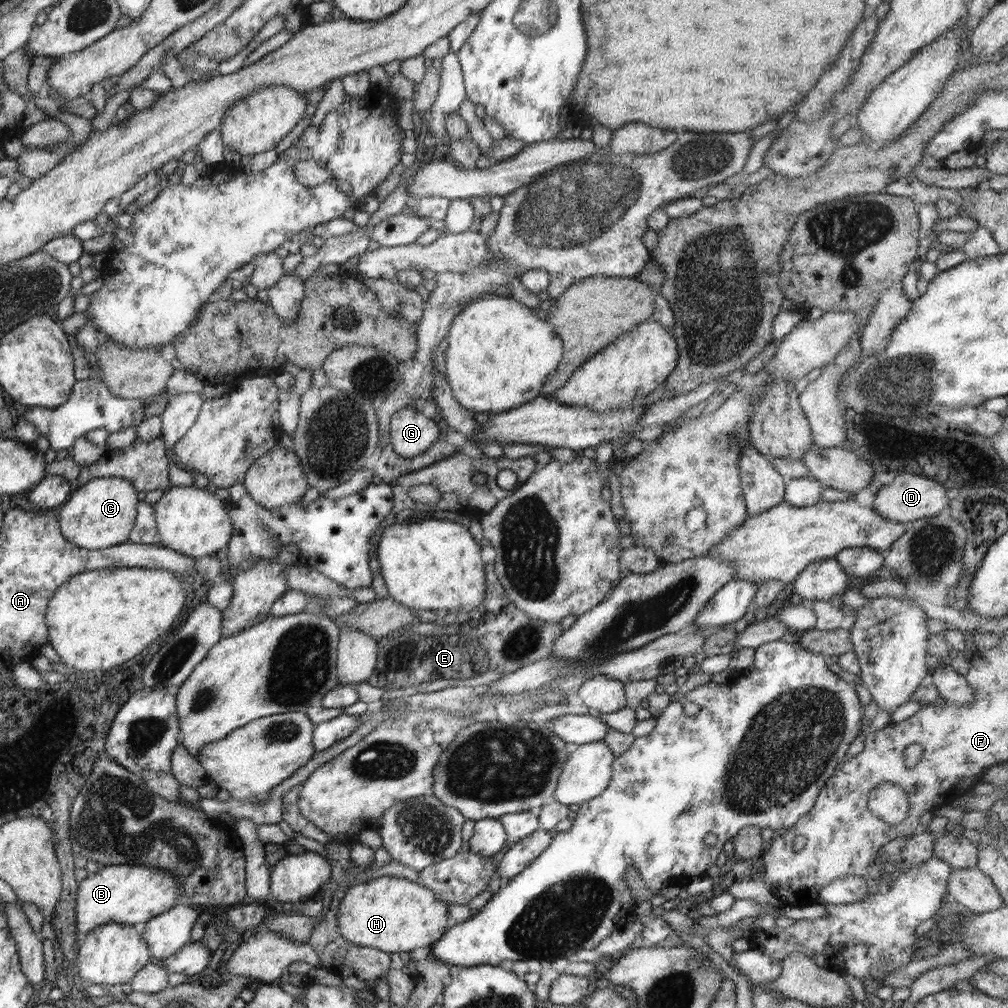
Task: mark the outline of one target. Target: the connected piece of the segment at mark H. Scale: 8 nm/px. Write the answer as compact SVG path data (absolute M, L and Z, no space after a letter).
M383 876L365 883L356 883L348 888L337 910L342 936L360 946L377 948L382 952L407 952L415 948L426 948L437 940L448 929L448 905L434 897L434 892L409 879Z

